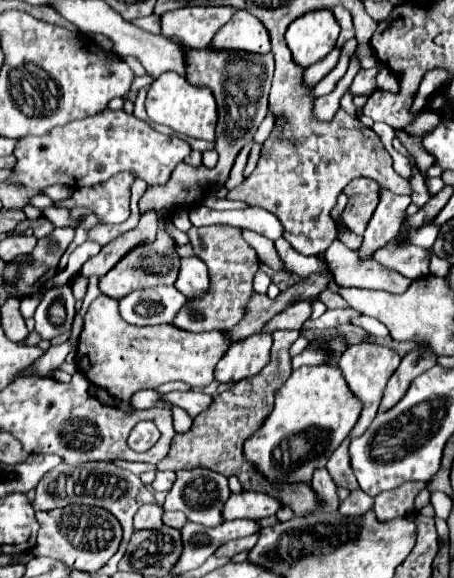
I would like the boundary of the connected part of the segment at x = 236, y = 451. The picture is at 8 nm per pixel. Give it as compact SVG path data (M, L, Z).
M275 331L273 333L273 349L271 349L271 363L257 375L247 377L243 381L233 383L225 393L217 395L213 403L195 417L191 431L179 433L171 441L171 449L163 461L157 463L157 469L165 471L179 471L179 469L193 469L193 467L207 467L217 473L223 473L225 477L237 475L245 491L263 491L273 497L279 497L283 505L289 505L295 515L307 515L317 509L319 501L309 485L285 485L285 487L273 487L255 471L251 463L243 457L243 441L253 435L265 417L273 409L273 395L275 391L289 379L291 375L291 355L289 347L295 343L295 339L301 335L301 331Z

